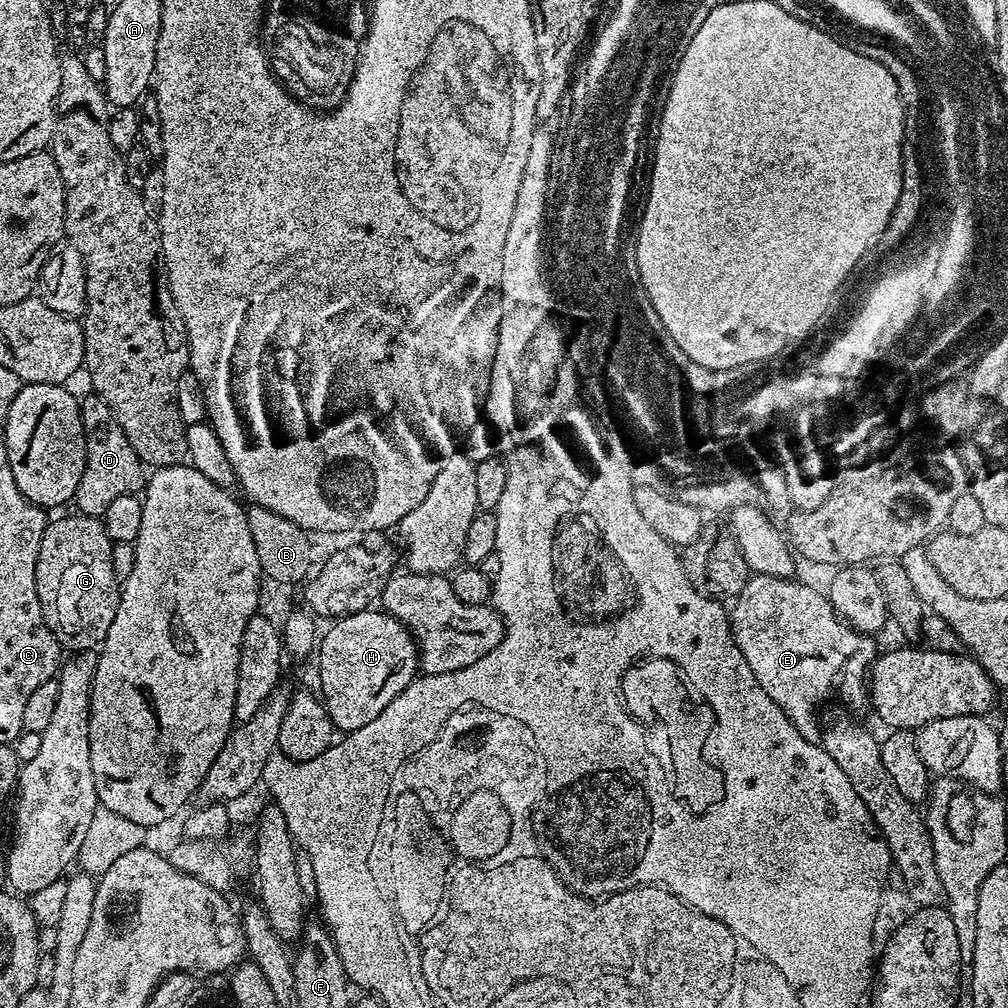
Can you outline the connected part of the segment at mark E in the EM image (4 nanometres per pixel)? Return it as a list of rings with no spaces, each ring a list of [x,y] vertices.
[[[749,575],[746,586],[742,586],[740,595],[735,597],[730,608],[732,637],[738,650],[754,670],[758,686],[778,702],[778,706],[794,722],[798,734],[807,740],[819,741],[822,736],[822,720],[816,717],[820,703],[832,692],[832,687],[840,680],[840,700],[852,708],[865,707],[869,699],[866,677],[869,675],[873,660],[878,655],[878,647],[871,635],[857,632],[844,619],[833,613],[832,604],[823,591],[811,588],[808,584],[799,584],[796,578],[783,576]]]

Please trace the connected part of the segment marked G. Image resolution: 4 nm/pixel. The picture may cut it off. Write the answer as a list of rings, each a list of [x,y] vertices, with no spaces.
[[[71,515],[53,519],[42,534],[36,589],[46,626],[58,638],[61,649],[75,654],[99,649],[106,634],[110,634],[114,614],[118,614],[122,584],[114,574],[113,542],[106,534],[103,519]]]

